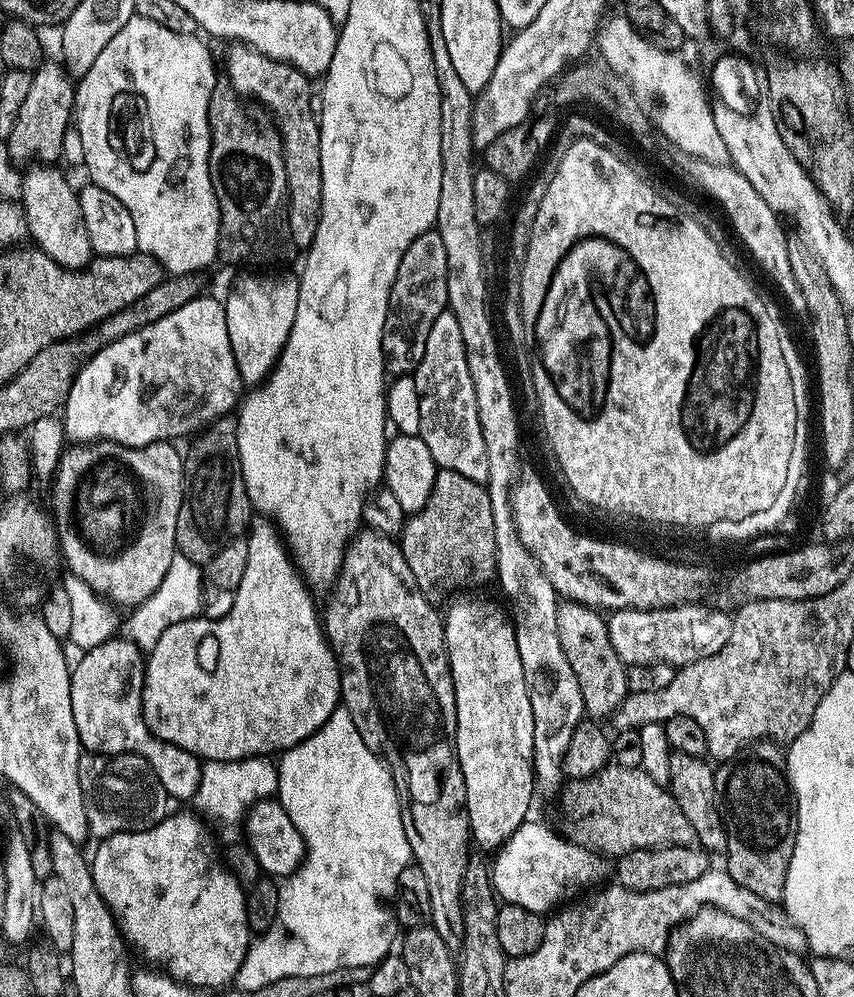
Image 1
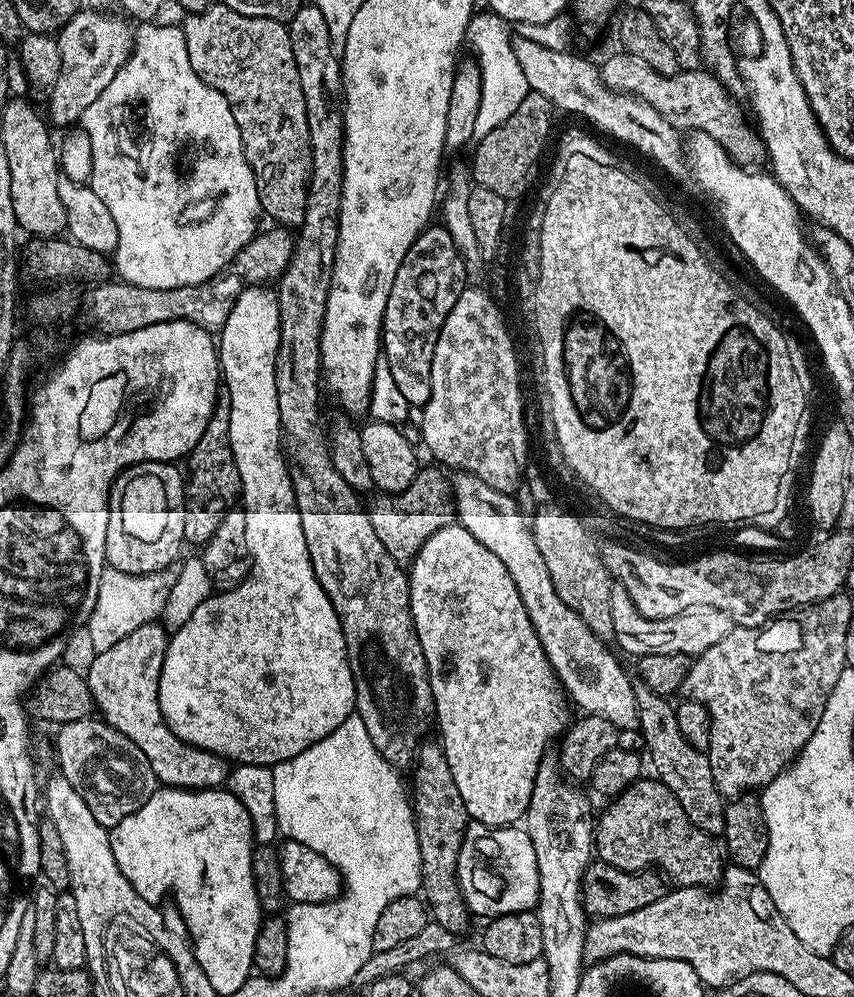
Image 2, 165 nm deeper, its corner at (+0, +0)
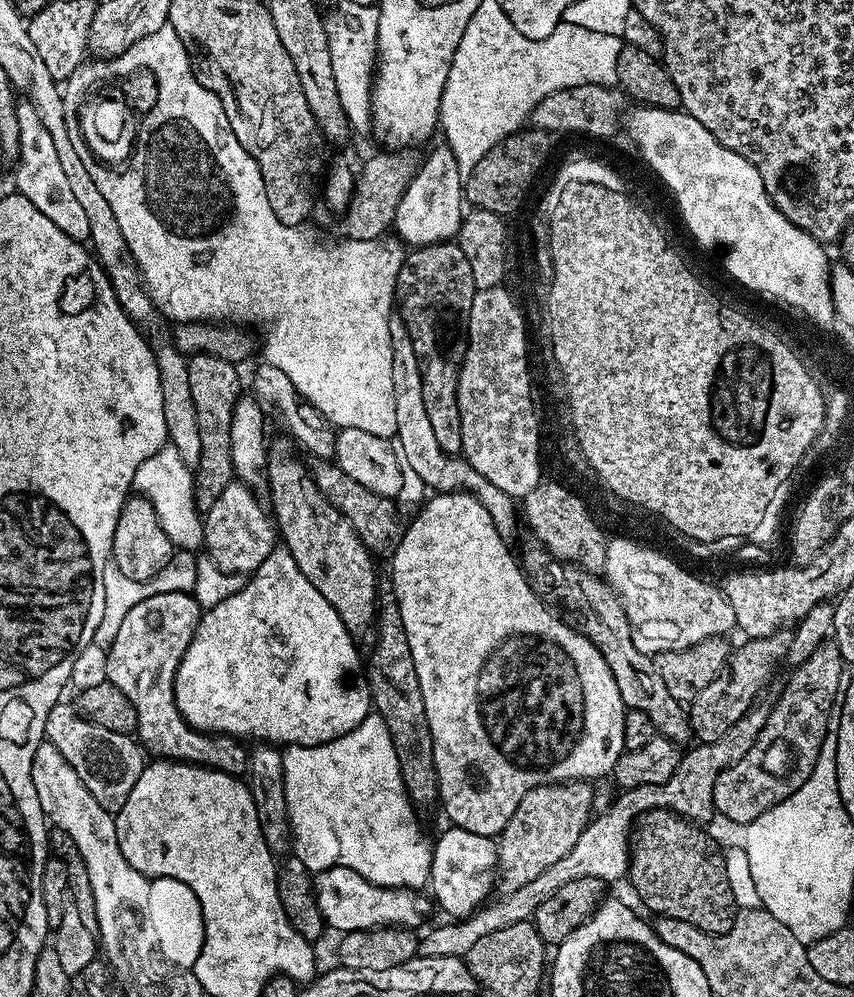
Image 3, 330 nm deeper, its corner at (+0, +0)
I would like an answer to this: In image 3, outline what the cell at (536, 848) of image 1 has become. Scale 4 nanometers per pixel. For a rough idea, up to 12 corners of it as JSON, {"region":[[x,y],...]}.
{"region":[[450,826],[432,846],[429,889],[453,919],[482,906],[498,844]]}

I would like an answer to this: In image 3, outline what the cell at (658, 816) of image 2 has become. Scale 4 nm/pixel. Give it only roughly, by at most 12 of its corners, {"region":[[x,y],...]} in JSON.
{"region":[[645,812],[627,875],[657,917],[734,926],[728,864],[695,823]]}

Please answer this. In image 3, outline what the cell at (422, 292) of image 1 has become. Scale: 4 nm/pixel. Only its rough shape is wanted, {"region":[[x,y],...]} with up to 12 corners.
{"region":[[456,242],[409,251],[398,316],[434,438],[462,446],[456,391],[477,291]]}

